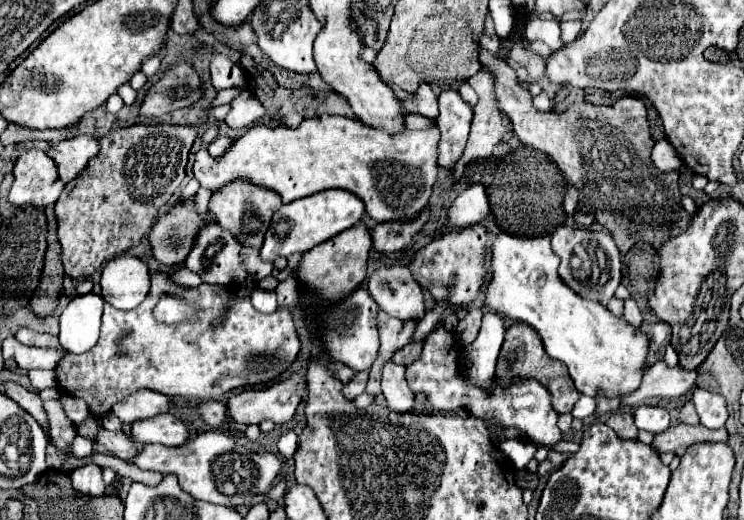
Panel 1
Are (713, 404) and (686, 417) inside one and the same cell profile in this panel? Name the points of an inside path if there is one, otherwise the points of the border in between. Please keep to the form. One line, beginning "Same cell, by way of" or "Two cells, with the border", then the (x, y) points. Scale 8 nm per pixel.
Two cells, with the border (692, 400), (695, 404), (697, 413), (700, 417), (700, 424)

